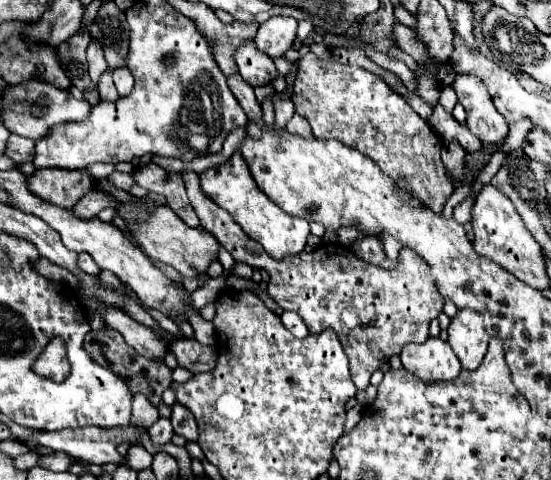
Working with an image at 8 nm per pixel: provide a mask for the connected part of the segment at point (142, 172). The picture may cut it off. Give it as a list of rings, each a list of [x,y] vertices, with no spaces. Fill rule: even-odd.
[[[148,163],[142,169],[136,169],[134,173],[134,181],[136,185],[140,185],[146,191],[164,195],[168,205],[172,207],[172,211],[188,225],[188,227],[200,227],[200,221],[188,201],[186,195],[186,187],[182,181],[182,173],[170,173],[164,171],[162,167]]]

